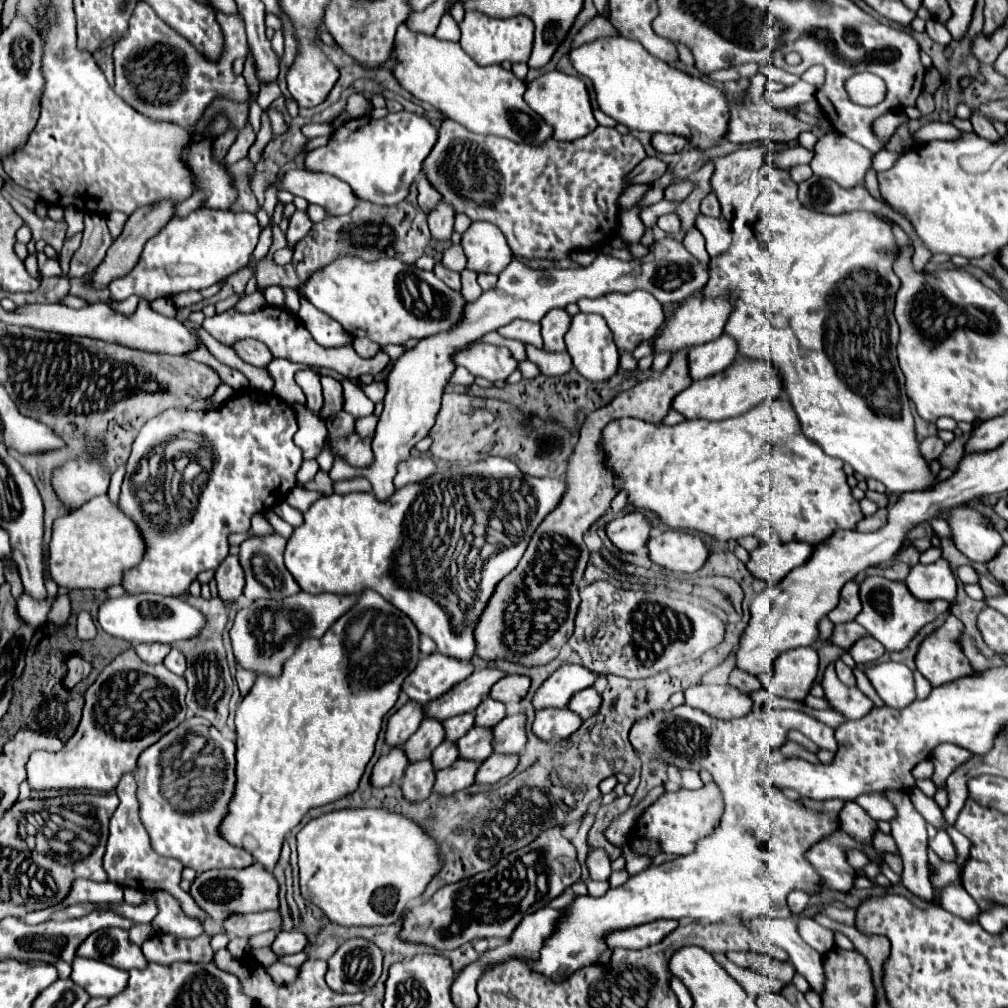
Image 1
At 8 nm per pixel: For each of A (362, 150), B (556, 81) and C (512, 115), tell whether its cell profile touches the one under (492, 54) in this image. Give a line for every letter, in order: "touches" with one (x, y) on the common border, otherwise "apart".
A: apart
B: apart
C: touches (474, 60)

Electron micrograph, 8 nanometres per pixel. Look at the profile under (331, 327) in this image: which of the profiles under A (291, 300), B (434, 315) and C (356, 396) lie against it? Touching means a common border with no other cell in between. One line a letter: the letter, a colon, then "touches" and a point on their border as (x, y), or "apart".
A: touches (299, 304)
B: touches (326, 314)
C: apart

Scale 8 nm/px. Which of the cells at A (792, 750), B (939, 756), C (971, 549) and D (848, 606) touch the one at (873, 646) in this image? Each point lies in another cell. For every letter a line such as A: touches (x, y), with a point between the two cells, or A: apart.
A: apart
B: apart
C: apart
D: apart

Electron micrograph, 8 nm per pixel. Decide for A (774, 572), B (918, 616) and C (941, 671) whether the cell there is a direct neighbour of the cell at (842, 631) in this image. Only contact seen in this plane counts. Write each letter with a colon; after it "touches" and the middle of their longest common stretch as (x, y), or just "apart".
A: apart
B: touches (862, 627)
C: apart

